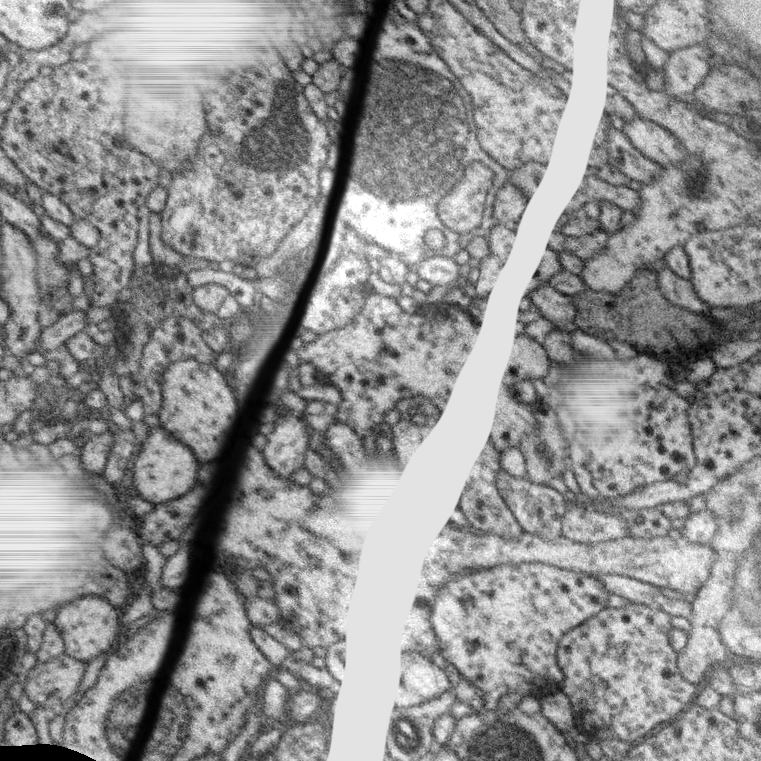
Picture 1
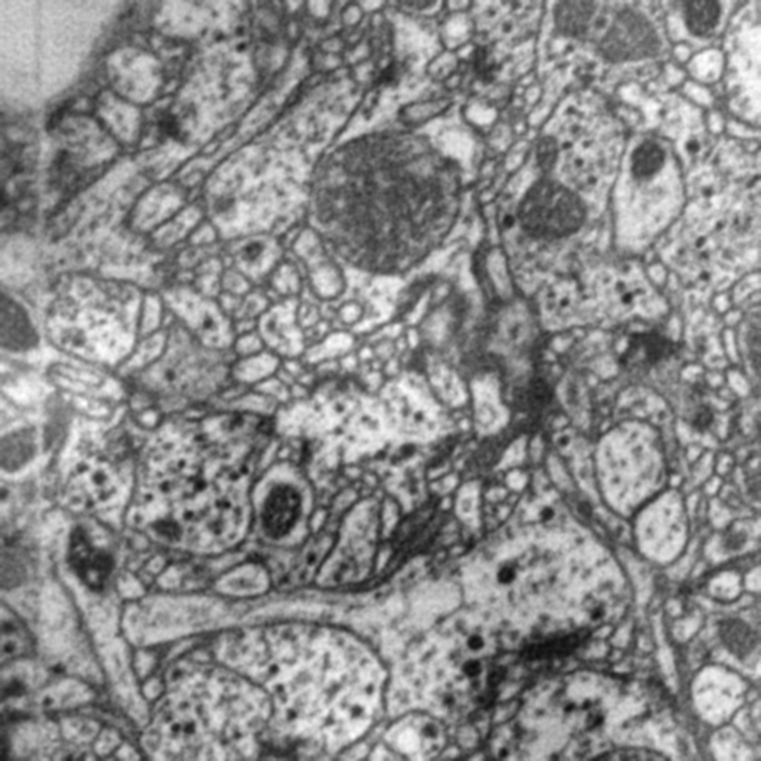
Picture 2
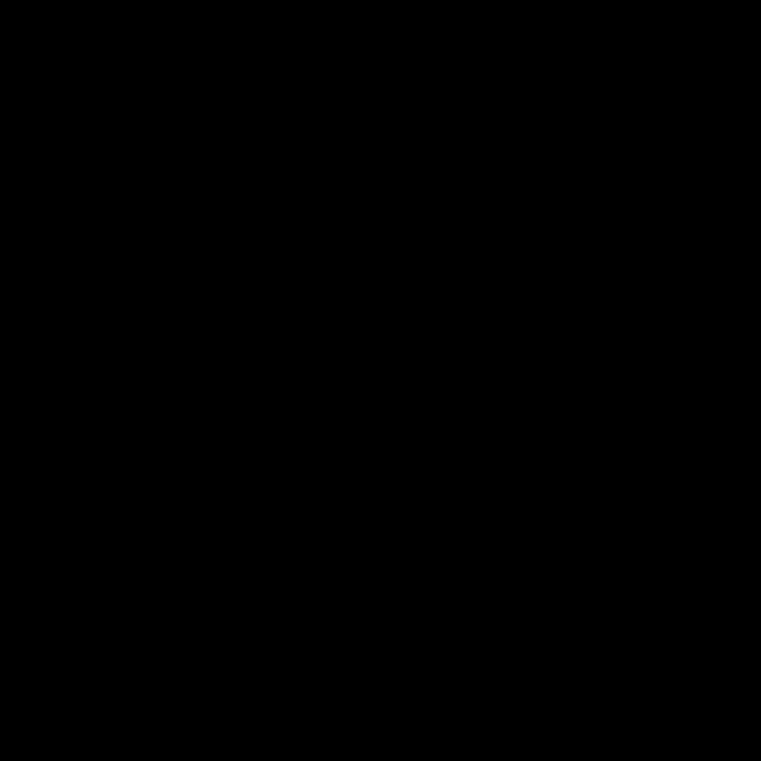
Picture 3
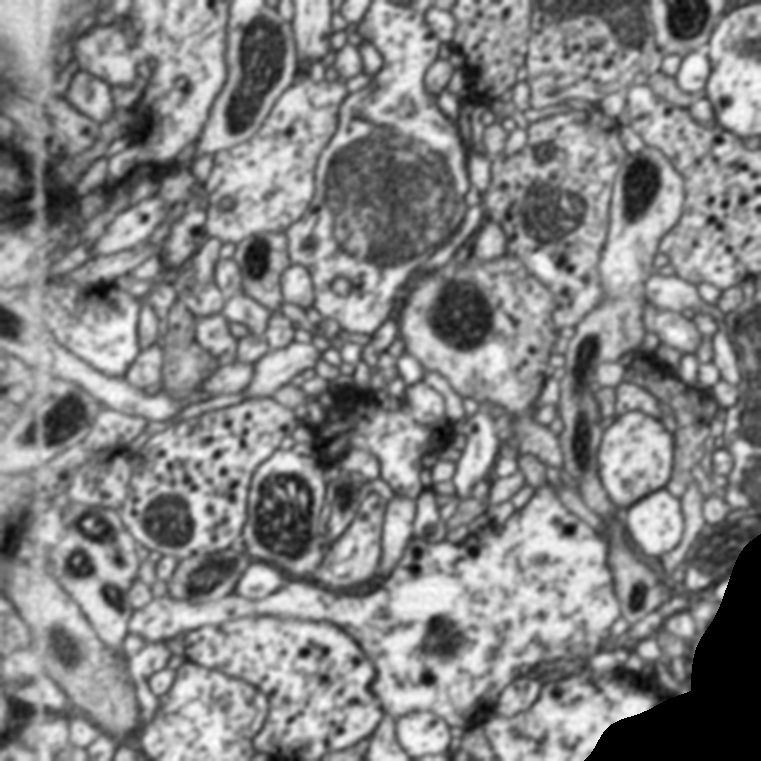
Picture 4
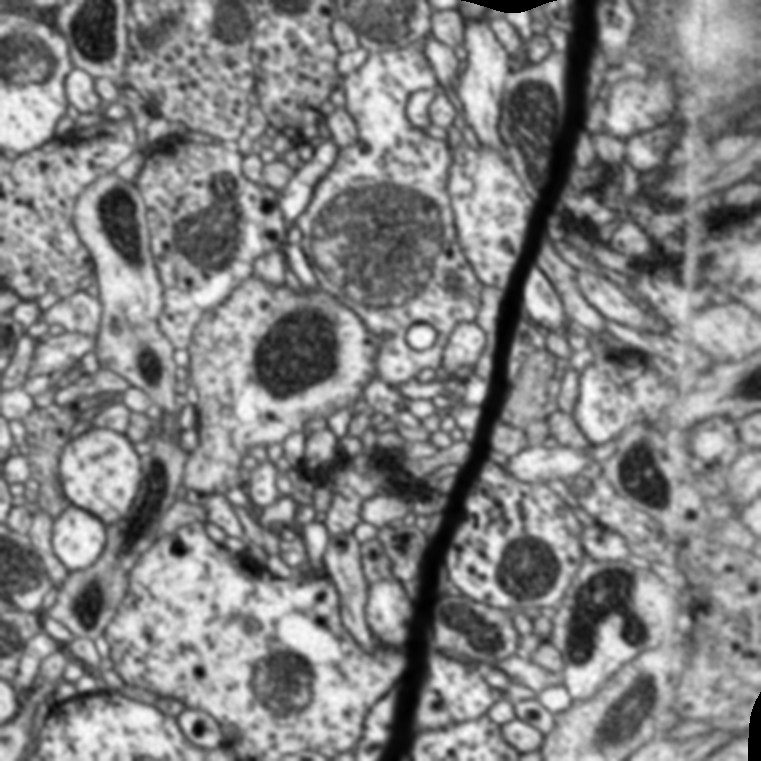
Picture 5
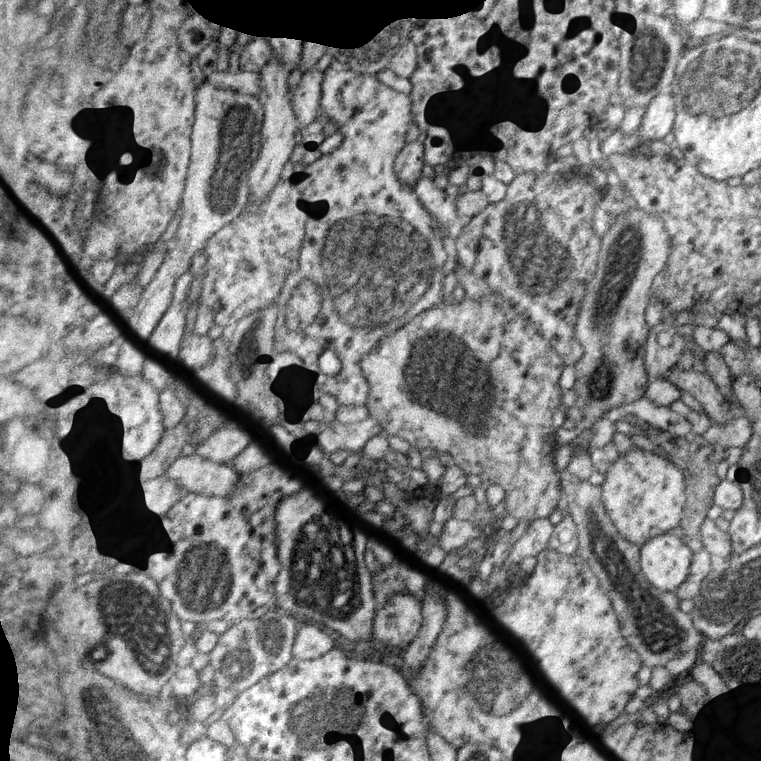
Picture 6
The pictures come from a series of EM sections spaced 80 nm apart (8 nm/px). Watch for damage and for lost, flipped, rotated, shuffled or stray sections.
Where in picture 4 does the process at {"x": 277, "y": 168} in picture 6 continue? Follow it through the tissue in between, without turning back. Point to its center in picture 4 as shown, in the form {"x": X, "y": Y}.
{"x": 312, "y": 22}

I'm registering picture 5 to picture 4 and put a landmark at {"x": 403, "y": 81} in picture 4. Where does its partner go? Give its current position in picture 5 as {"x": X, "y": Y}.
{"x": 375, "y": 126}

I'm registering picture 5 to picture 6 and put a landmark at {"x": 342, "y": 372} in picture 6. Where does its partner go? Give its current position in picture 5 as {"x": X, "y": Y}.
{"x": 408, "y": 343}

